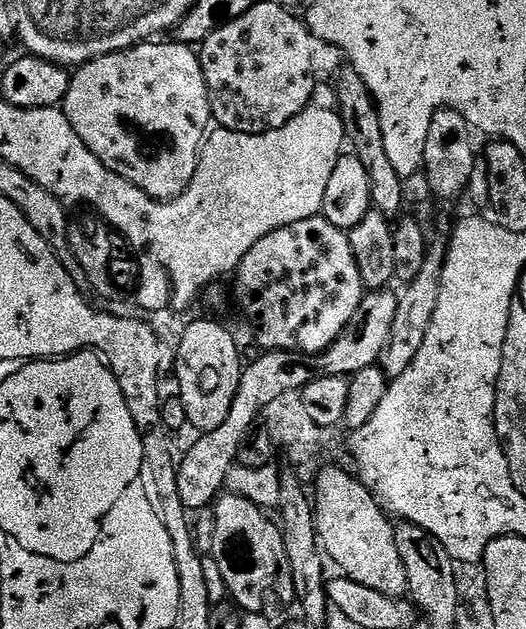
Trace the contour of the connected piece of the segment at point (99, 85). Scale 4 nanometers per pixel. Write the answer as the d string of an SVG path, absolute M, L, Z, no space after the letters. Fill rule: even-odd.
M142 43L140 45L134 45L131 49L120 49L117 53L108 53L107 55L103 55L102 57L97 57L94 61L87 61L84 65L80 66L70 76L69 78L69 86L65 91L65 98L63 100L63 112L65 114L66 120L69 121L71 127L75 135L78 137L87 148L93 152L93 154L101 160L106 167L111 170L115 175L119 175L123 179L127 179L131 182L135 187L139 187L146 193L148 197L154 198L159 201L168 201L171 197L177 197L181 194L182 190L185 189L186 185L188 184L188 180L193 177L193 170L195 168L194 162L196 162L199 156L199 150L203 144L203 138L206 136L207 130L210 128L211 125L211 114L209 112L209 92L205 87L205 80L203 79L202 71L201 71L201 59L200 56L190 46L183 45L180 43L172 43L173 45L153 45L157 43Z

